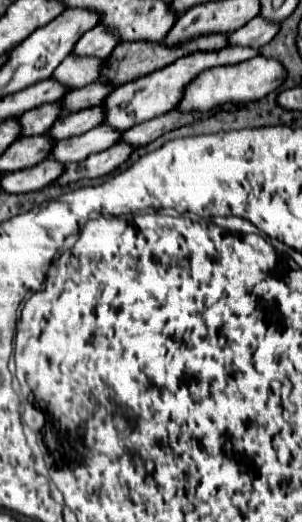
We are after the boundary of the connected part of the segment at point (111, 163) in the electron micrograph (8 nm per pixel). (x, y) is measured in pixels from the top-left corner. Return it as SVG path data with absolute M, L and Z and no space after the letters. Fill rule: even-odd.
M116 143L106 151L86 157L80 163L64 165L64 173L54 181L54 185L68 185L68 183L74 183L80 179L94 179L94 177L108 175L110 171L118 169L130 157L132 151L134 151L134 147L130 147L126 143Z

